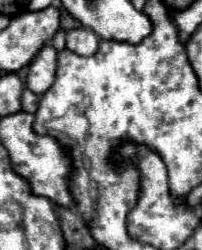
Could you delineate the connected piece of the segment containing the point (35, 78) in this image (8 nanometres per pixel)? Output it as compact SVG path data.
M45 44L37 58L29 66L29 76L27 76L27 88L35 92L37 96L45 94L53 80L55 80L55 68L57 68L57 50L49 44Z

